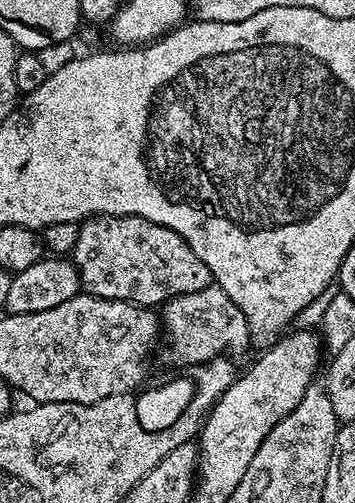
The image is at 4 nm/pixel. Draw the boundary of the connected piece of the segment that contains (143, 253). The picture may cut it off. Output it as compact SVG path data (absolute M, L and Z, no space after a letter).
M89 216L80 224L78 242L70 259L80 269L81 289L87 295L103 300L125 300L141 306L160 306L176 296L194 294L194 290L202 290L213 283L212 272L206 262L202 262L202 258L190 250L190 246L177 232L141 216Z

